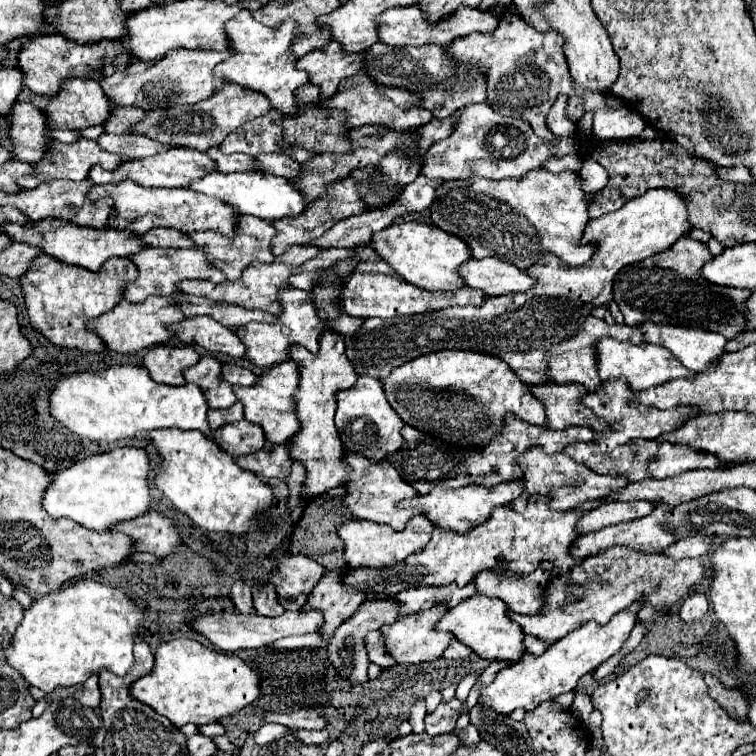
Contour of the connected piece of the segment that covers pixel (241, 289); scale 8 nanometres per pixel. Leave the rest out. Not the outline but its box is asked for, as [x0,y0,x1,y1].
[179,246,323,316]

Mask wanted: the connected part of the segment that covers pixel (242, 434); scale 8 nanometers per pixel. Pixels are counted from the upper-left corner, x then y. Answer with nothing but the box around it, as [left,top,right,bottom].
[215,420,265,458]

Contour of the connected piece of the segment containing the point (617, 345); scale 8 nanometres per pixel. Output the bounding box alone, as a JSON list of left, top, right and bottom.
[597,338,695,392]

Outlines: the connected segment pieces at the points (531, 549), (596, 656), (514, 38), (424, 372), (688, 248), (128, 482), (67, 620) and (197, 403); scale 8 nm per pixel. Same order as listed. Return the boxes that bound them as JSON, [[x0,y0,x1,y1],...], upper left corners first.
[[347,496,585,598],[481,600,645,714],[449,12,573,138],[383,350,545,450],[615,236,751,340],[43,448,149,532],[5,580,143,694],[51,366,209,442]]

